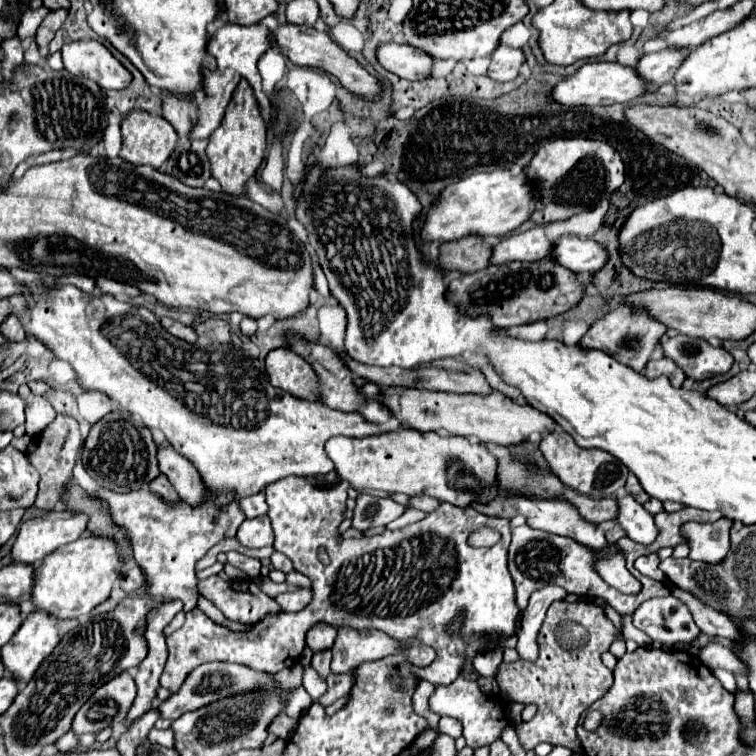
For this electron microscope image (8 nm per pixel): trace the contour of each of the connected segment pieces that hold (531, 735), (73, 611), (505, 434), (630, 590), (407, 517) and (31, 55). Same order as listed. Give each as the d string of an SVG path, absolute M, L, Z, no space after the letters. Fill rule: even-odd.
M552 602L546 612L546 620L538 634L540 656L536 662L504 662L498 672L498 688L510 702L536 704L538 714L530 722L516 726L520 744L526 752L534 750L536 744L560 744L574 752L582 752L582 744L576 736L578 718L588 710L613 684L613 672L608 670L600 654L606 652L616 636L614 624L604 614L602 606L594 602ZM572 622L572 624L566 624Z
M84 532L76 542L62 546L56 554L50 554L40 566L34 570L34 586L32 586L32 604L38 610L44 610L58 620L86 616L110 596L114 580L122 572L122 562L116 552L116 544L110 538L92 536Z
M388 388L384 390L382 400L392 414L410 428L422 430L422 432L446 432L456 436L476 436L480 442L494 442L500 446L516 446L520 442L526 442L532 434L544 434L550 426L556 422L544 414L532 408L530 404L520 404L506 394L492 390L490 394L450 394L450 392L430 392L430 390L418 390L418 388Z
M618 554L612 558L604 558L602 562L596 562L596 570L616 590L626 592L626 594L634 594L640 590L640 582L626 570L624 564L626 564L624 558Z
M406 508L406 512L404 512L400 518L396 518L394 522L390 522L386 528L396 530L396 528L402 528L402 526L408 526L408 524L418 522L418 520L422 520L424 516L426 516L426 512L420 512L420 510L416 510L416 508Z
M32 42L30 46L26 46L24 62L26 62L26 64L40 64L40 62L42 62L42 54L40 54L40 50L38 50L38 44L36 44L36 42Z

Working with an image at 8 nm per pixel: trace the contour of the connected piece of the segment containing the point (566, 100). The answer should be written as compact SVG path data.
M588 62L572 76L558 82L546 96L550 102L562 106L610 106L616 102L630 102L644 92L646 86L642 86L642 80L638 78L638 74L634 74L634 68L626 68L616 62Z

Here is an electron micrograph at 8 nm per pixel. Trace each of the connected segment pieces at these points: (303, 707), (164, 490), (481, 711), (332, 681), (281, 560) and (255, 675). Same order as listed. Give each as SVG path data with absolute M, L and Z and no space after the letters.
M300 686L298 690L294 690L294 694L290 694L290 706L286 708L286 714L290 714L290 718L298 720L312 704L312 698L306 694L304 686Z
M160 474L158 478L154 478L148 486L150 486L152 492L162 494L162 498L166 498L166 500L178 500L178 494L176 494L174 486L170 484L170 480L164 474Z
M456 678L452 684L448 686L434 686L434 694L428 700L430 710L436 712L438 716L452 716L458 718L464 726L464 738L466 738L466 746L470 748L482 748L492 744L494 740L500 740L502 730L510 724L506 718L506 702L496 698L496 702L492 700L492 696L488 696L486 692L480 690L476 680L470 678Z
M330 674L326 681L328 692L320 698L322 706L328 706L330 702L335 702L338 698L350 694L350 690L354 686L354 674Z
M274 550L274 554L270 556L270 560L272 560L272 566L274 566L274 568L278 568L278 570L282 570L284 574L292 570L292 562L290 562L290 558L288 558L286 554L278 552L278 550Z
M226 662L202 664L186 678L186 682L182 684L182 688L176 694L172 694L168 700L158 704L158 712L160 712L160 718L176 720L186 710L198 710L198 706L206 706L206 702L214 702L218 698L224 698L224 696L230 696L230 694L238 694L242 690L252 690L254 686L258 686L258 682L266 682L266 676L262 672L246 670L246 666L226 664Z

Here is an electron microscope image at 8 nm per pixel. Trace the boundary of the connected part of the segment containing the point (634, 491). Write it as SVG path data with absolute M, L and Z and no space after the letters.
M630 472L628 474L628 482L626 482L626 492L630 494L630 496L634 496L640 504L644 504L646 500L650 500L650 496L642 490L642 486L640 486L640 482L638 482L638 478Z

